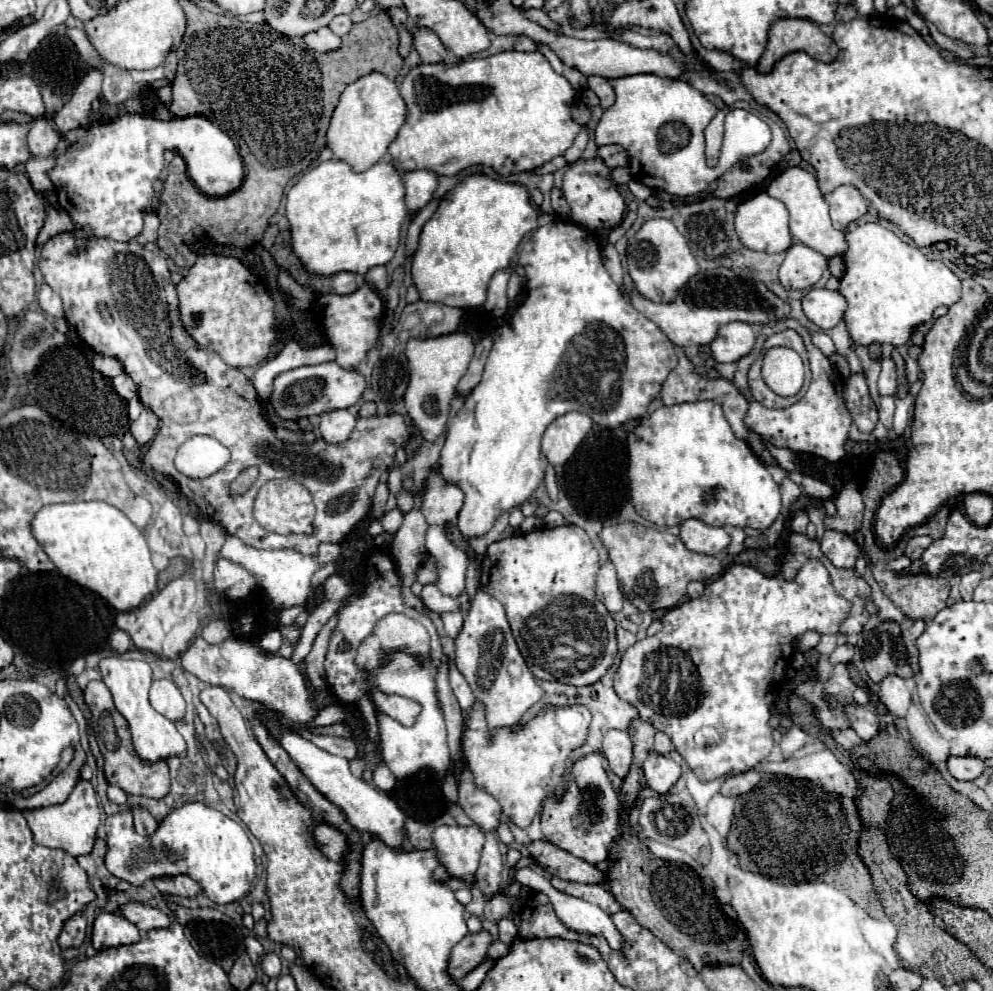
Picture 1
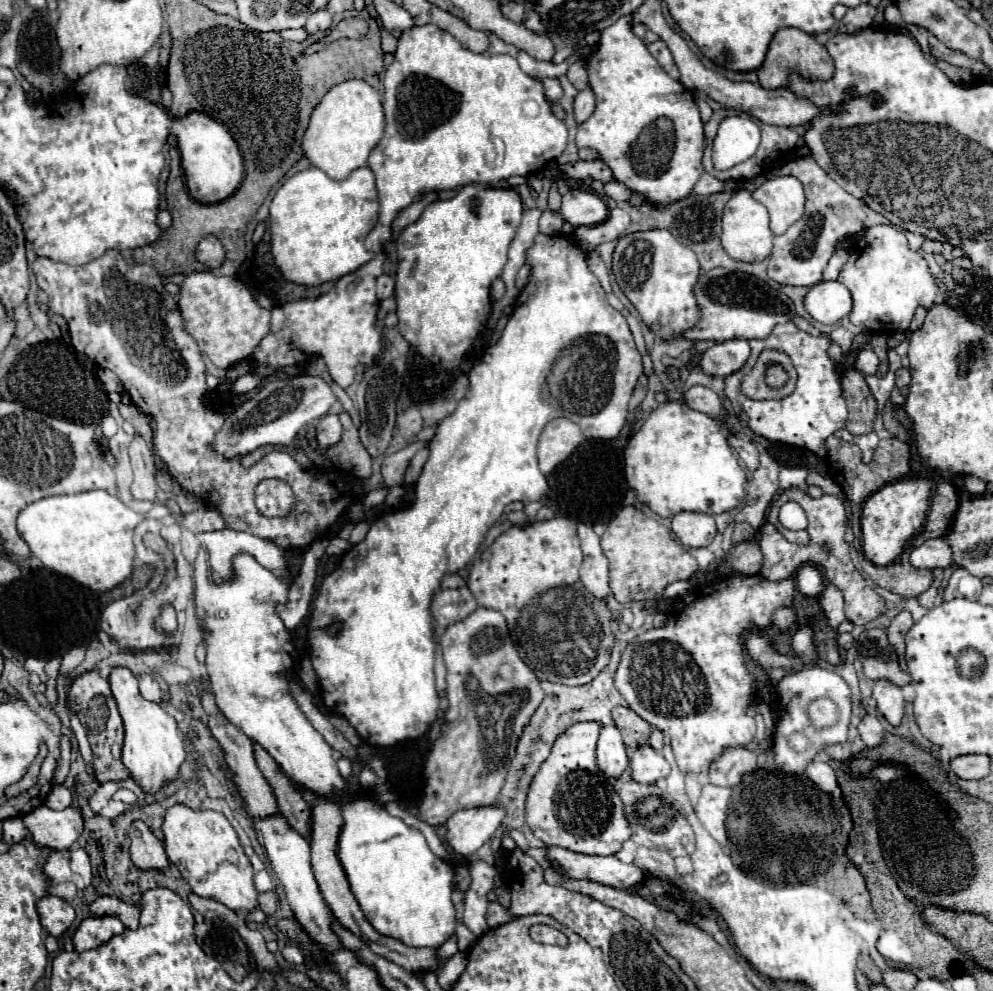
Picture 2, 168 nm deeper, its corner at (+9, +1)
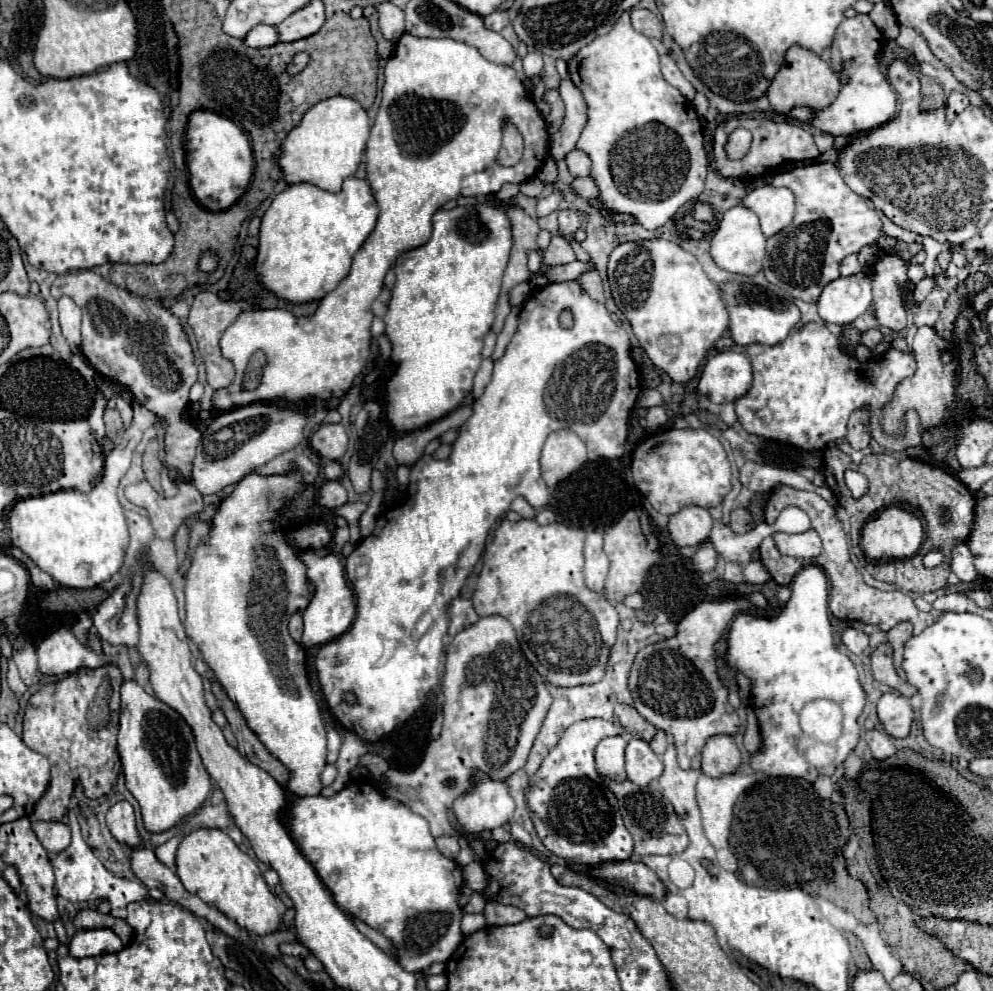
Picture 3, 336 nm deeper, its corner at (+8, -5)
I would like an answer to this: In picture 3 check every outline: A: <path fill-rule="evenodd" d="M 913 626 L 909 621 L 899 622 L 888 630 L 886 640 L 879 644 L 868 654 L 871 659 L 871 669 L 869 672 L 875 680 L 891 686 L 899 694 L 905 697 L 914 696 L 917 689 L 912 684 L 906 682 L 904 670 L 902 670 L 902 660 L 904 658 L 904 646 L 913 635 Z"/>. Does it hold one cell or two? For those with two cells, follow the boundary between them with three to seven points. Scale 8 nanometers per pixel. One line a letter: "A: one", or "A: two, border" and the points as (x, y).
A: two, border (887, 640), (892, 648), (892, 660), (895, 671), (904, 678)

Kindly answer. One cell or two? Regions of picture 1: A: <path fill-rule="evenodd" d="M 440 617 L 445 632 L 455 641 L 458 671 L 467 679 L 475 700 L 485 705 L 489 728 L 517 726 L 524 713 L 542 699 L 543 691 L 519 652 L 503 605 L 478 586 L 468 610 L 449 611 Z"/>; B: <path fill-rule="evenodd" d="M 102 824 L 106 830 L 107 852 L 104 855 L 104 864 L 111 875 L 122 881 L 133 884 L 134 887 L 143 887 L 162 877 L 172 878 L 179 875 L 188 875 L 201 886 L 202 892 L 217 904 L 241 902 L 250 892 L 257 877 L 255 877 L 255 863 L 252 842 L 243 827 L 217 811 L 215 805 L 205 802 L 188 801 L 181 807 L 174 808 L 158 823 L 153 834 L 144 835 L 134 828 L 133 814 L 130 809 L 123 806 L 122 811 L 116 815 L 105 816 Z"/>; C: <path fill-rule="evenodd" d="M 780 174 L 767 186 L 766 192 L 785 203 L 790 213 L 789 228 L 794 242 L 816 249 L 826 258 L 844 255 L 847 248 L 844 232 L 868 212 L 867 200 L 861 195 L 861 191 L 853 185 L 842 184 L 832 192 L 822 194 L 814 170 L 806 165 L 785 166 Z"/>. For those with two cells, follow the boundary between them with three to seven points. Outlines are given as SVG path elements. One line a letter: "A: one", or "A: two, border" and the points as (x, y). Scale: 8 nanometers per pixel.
A: two, border (468, 610), (457, 633), (456, 640)
B: one
C: two, border (824, 194), (824, 200), (829, 207), (831, 224), (843, 232)

